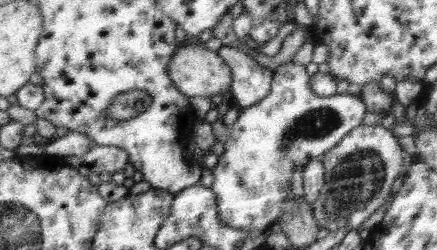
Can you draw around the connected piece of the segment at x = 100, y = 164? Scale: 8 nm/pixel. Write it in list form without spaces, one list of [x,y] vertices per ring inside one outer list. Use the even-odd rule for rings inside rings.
[[[96,145],[83,161],[96,177],[101,172],[123,172],[129,166],[130,154],[128,150],[115,145]]]

